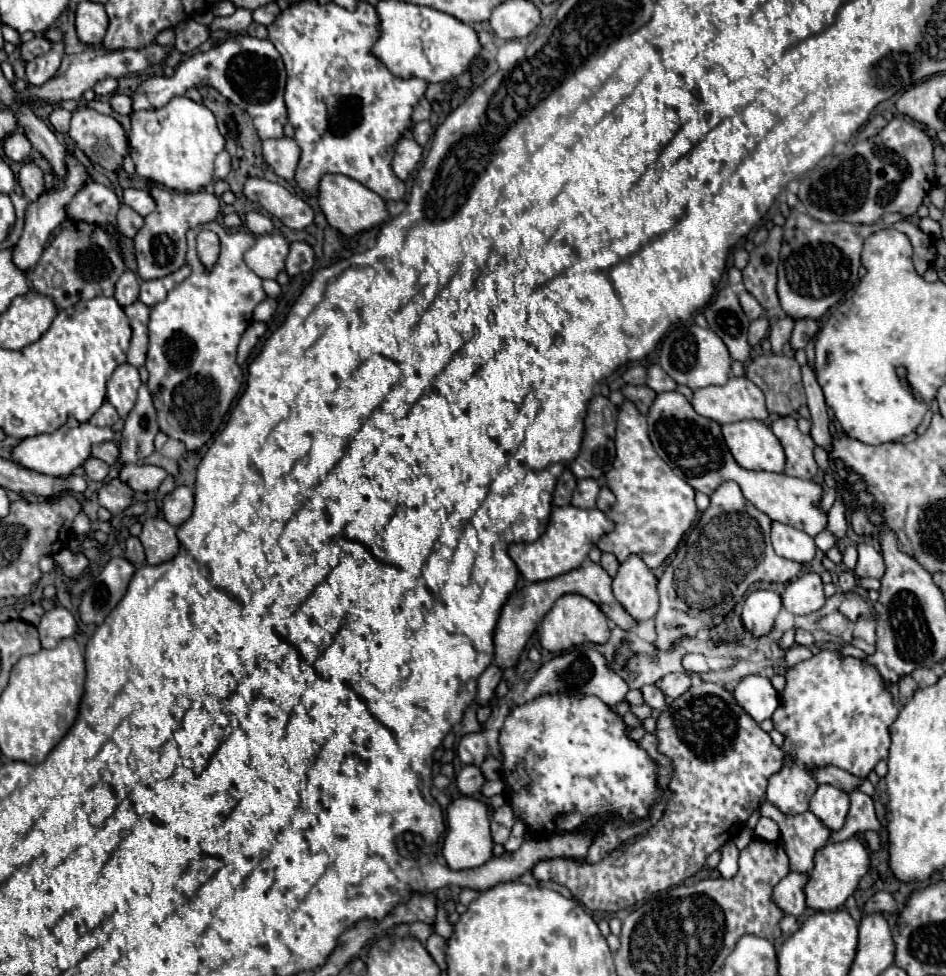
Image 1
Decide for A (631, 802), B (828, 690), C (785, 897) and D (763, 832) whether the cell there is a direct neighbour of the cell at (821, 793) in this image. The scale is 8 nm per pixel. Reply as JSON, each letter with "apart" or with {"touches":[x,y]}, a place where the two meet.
{"A":"apart","B":{"touches":[810,796]},"C":"apart","D":"apart"}

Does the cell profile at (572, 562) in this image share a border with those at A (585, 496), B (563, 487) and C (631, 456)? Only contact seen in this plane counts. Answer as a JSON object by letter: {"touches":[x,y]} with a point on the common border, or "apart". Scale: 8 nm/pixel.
{"A":{"touches":[581,507]},"B":{"touches":[561,505]},"C":{"touches":[609,531]}}

